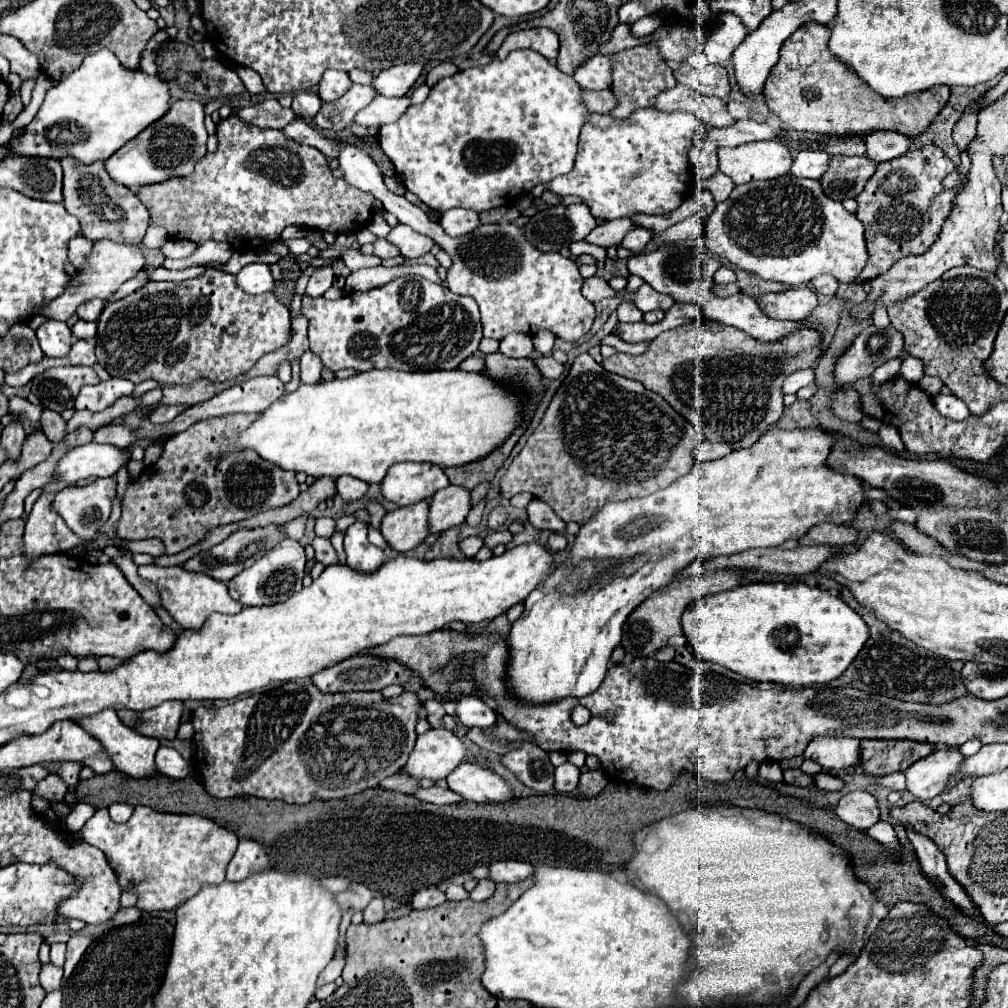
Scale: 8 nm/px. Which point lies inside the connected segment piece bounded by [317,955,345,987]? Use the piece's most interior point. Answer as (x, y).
(333, 970)

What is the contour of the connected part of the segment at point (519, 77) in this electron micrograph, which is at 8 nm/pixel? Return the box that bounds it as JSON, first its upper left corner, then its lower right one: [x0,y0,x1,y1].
[379,49,589,213]

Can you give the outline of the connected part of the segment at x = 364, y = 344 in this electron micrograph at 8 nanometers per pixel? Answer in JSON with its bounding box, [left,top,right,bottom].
[301,277,483,371]

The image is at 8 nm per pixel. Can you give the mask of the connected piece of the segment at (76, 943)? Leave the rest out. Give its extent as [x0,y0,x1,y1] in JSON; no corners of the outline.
[63,935,93,979]

